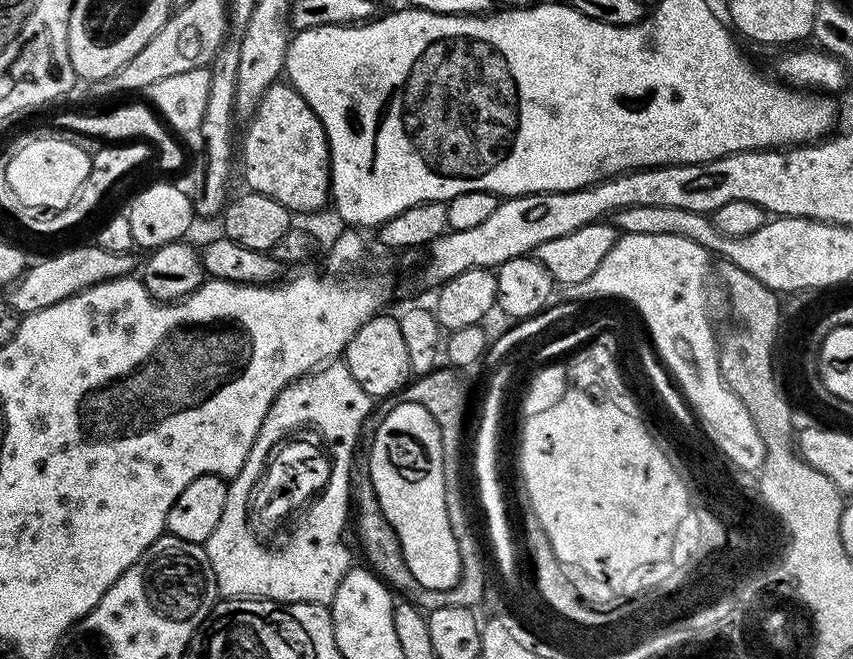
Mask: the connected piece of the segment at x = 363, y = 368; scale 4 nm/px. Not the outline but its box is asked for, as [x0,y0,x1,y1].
[342,314,412,398]

